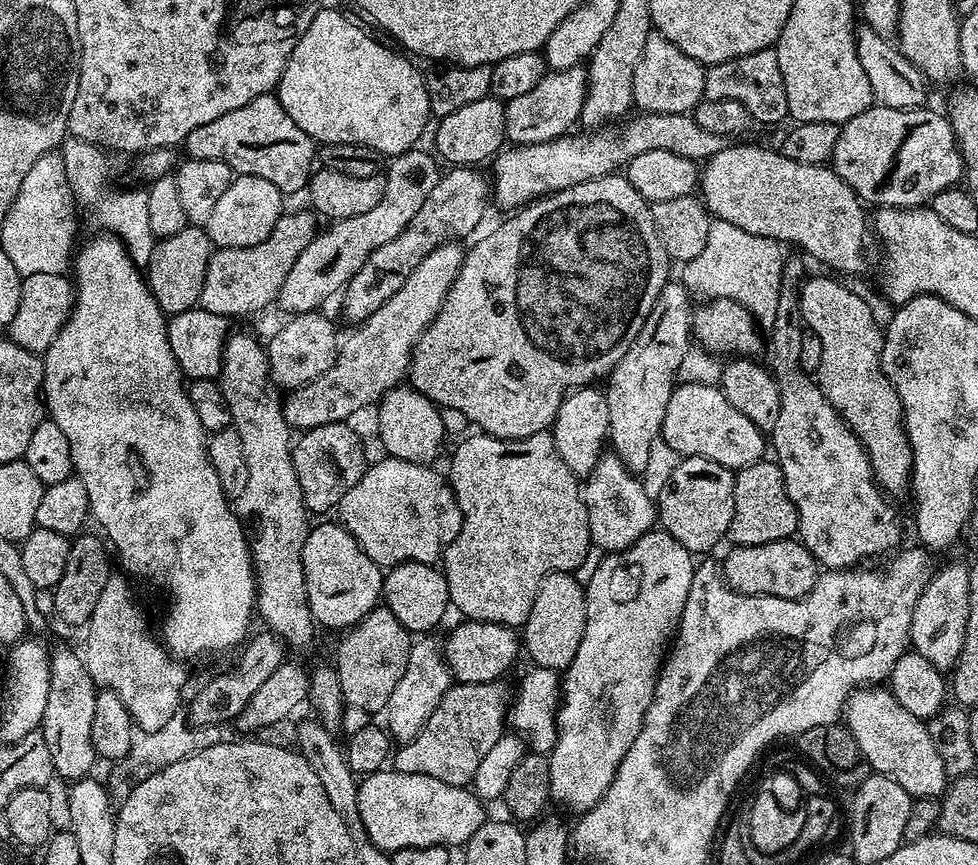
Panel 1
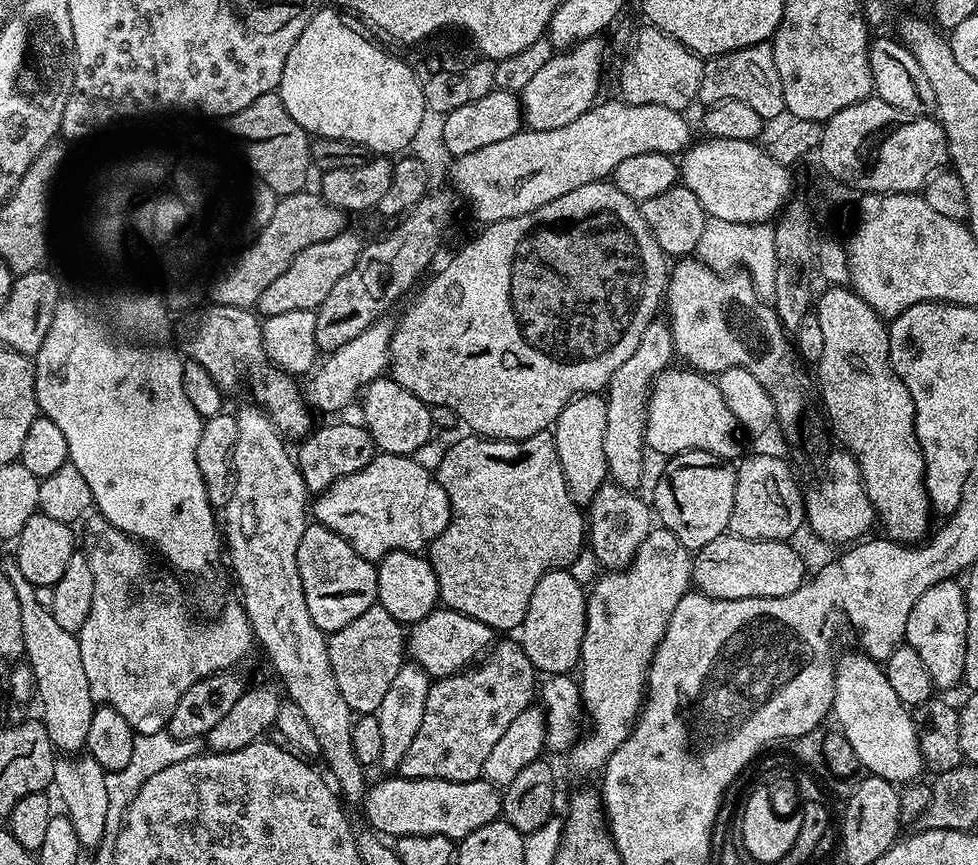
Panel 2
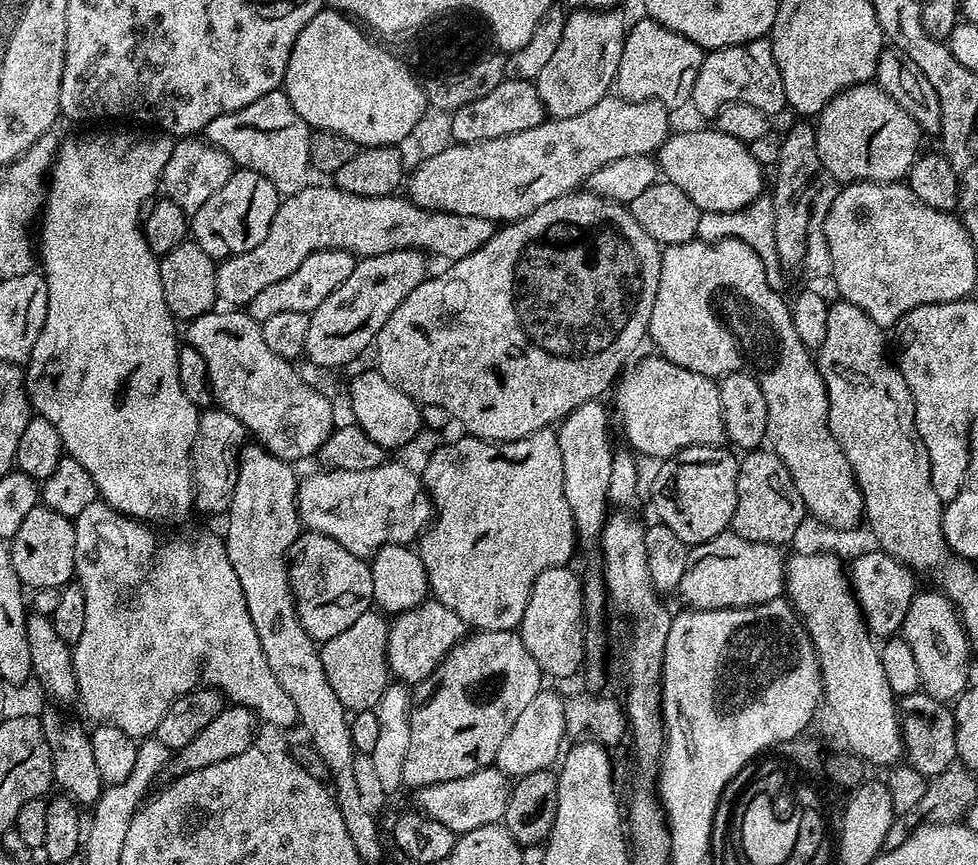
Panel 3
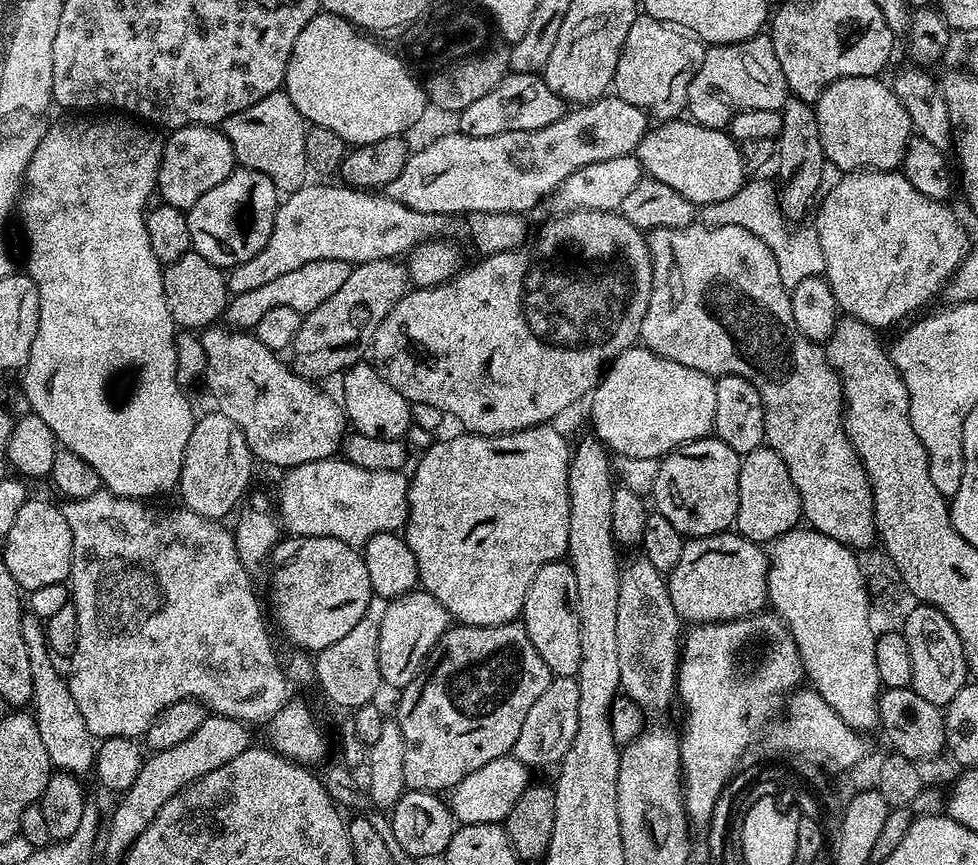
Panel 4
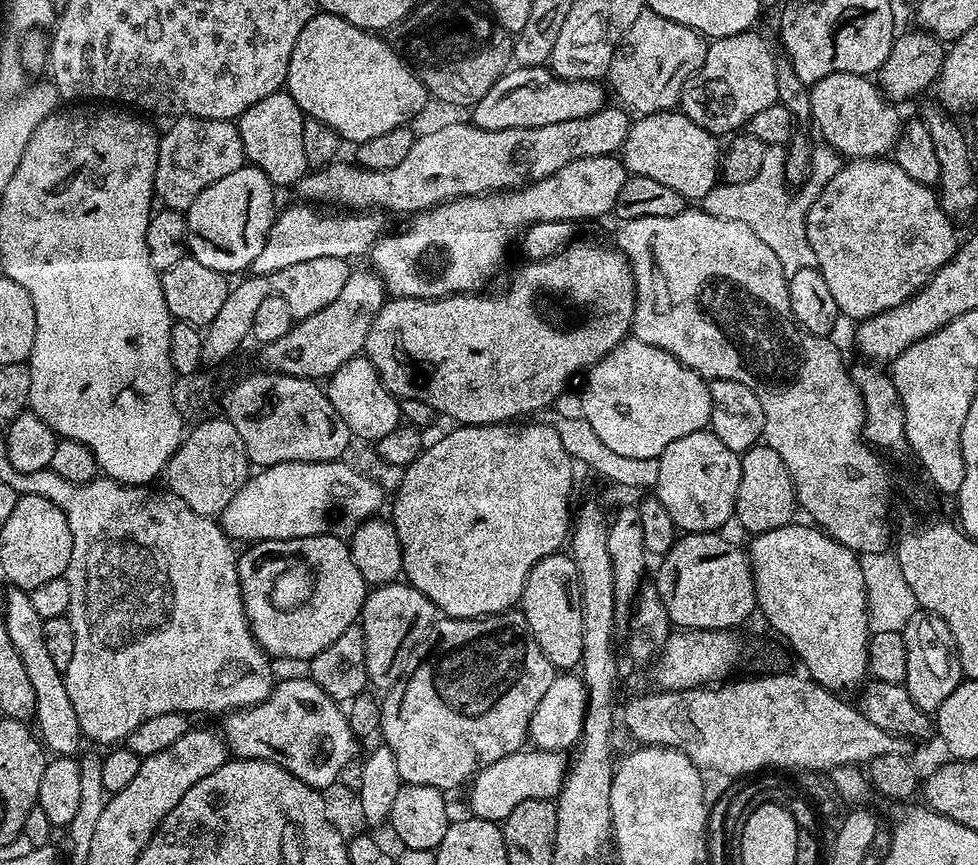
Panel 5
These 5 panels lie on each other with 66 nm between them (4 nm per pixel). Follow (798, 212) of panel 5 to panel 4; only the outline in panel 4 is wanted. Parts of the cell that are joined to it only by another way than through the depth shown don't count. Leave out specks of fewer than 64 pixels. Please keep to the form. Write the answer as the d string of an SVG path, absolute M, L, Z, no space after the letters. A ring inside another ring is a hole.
M752 180L740 187L738 194L734 194L730 198L726 198L722 202L714 202L713 204L703 205L698 212L699 223L705 224L708 228L714 226L742 226L742 230L750 230L750 234L754 234L762 242L766 242L766 246L774 254L774 258L778 262L778 274L782 278L784 287L792 289L795 284L802 282L802 278L810 278L811 276L823 276L824 274L824 259L822 258L822 246L818 242L818 234L815 227L800 228L804 226L796 226L791 232L789 221L783 218L782 210L780 209L780 197L778 188L775 183L772 184L768 180Z

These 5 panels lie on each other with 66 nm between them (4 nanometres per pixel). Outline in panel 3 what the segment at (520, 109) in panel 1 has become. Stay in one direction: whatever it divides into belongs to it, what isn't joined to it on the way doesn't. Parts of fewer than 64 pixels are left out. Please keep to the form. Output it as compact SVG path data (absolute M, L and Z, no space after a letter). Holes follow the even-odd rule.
M574 10L567 15L562 42L558 42L558 50L554 50L550 62L546 62L542 74L534 81L540 103L551 119L583 114L613 91L626 35L626 23L620 14L616 10Z

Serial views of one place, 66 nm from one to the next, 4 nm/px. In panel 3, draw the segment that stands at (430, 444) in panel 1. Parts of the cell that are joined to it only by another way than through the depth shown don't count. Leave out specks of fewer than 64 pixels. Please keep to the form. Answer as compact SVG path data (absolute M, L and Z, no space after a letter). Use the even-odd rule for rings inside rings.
M378 371L360 372L353 378L352 385L348 388L348 404L352 407L351 419L354 424L385 450L404 448L422 432L421 405L402 394L398 386L390 386L390 382L386 382L386 378L382 378Z

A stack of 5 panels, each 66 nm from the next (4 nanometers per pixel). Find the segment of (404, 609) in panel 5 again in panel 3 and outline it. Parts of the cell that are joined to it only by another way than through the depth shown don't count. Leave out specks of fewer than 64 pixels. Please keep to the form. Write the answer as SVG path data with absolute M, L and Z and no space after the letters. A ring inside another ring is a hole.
M434 598L399 613L388 626L388 671L397 681L416 686L432 673L444 656L466 635L466 625L454 610L446 610Z

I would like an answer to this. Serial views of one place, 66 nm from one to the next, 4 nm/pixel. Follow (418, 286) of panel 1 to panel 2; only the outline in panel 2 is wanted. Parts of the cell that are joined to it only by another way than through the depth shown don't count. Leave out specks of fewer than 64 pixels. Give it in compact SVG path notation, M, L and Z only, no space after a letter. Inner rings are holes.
M388 318L376 320L358 338L354 338L354 342L348 342L346 346L340 346L323 357L322 366L311 373L312 381L308 385L305 383L302 388L309 409L317 413L340 412L347 404L352 404L355 400L357 403L368 384L389 371L390 342L394 331L393 321L390 321Z

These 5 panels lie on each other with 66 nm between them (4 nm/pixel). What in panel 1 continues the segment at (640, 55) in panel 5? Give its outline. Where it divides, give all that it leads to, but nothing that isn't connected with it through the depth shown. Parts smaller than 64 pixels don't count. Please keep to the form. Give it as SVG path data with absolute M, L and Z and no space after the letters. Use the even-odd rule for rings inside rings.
M659 34L646 38L646 46L642 50L642 58L638 58L638 66L634 70L633 105L641 113L654 114L688 114L695 109L704 94L705 65L694 58L682 54L674 42L670 42Z

